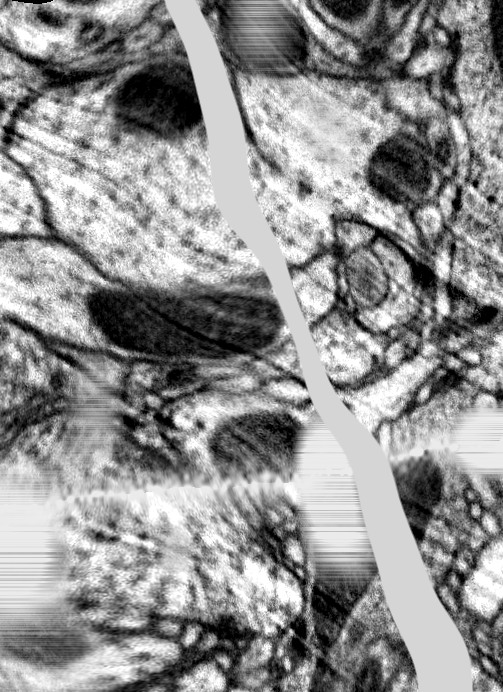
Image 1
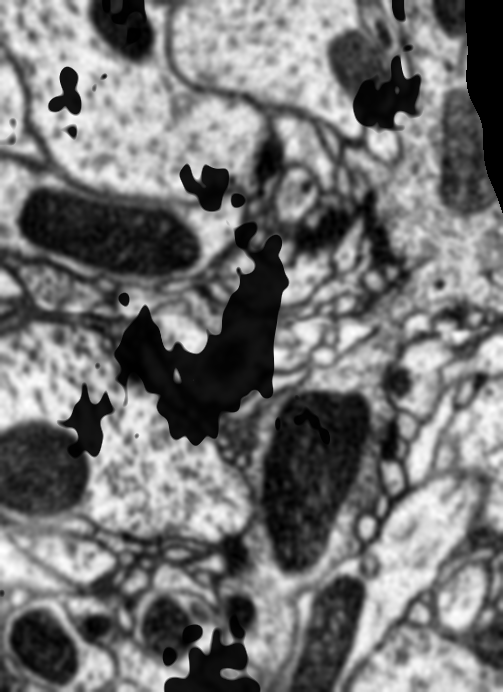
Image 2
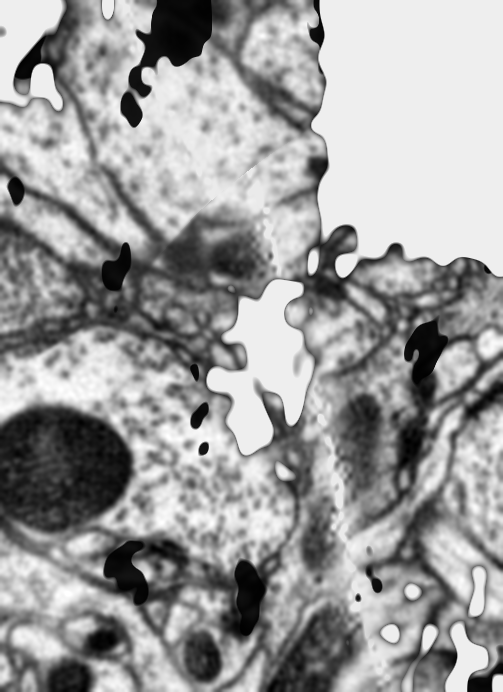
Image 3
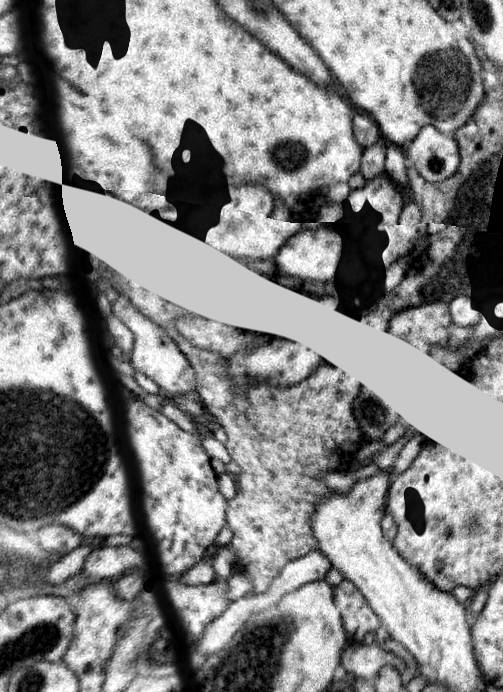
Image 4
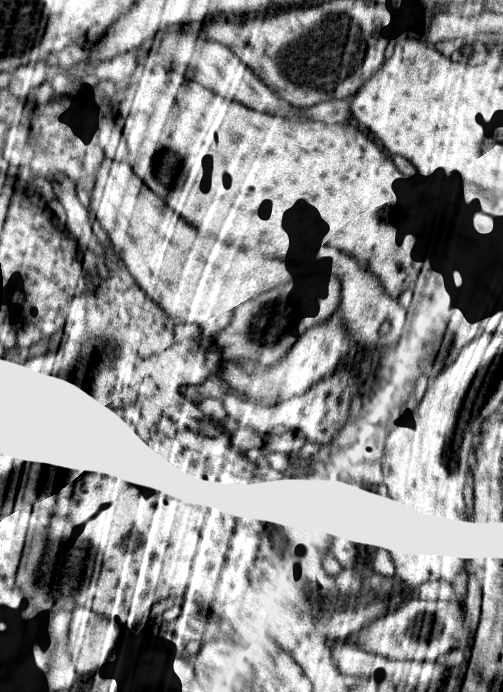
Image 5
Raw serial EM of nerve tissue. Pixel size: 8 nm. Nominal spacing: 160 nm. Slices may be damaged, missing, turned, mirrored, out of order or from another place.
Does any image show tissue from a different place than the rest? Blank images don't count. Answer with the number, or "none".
none

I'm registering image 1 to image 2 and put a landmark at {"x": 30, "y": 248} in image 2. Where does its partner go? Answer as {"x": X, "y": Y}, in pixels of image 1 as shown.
{"x": 91, "y": 333}

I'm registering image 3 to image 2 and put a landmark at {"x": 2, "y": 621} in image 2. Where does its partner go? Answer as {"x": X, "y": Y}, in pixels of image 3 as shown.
{"x": 5, "y": 635}

